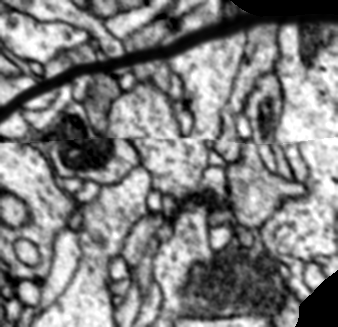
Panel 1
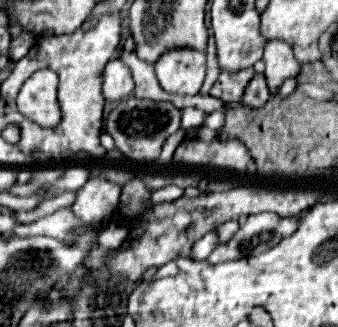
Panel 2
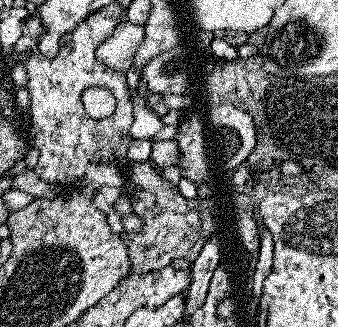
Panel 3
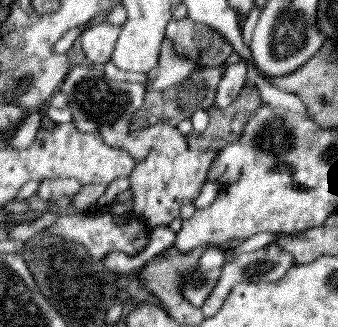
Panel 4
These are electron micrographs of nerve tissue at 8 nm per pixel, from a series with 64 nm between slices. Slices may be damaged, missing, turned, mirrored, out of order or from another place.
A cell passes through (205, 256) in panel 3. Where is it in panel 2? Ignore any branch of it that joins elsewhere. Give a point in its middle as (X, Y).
(205, 247)

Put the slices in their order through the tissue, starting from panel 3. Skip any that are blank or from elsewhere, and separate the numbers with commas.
3, 2, 1, 4

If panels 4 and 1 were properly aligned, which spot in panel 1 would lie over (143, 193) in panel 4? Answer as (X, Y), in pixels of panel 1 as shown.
(175, 175)

